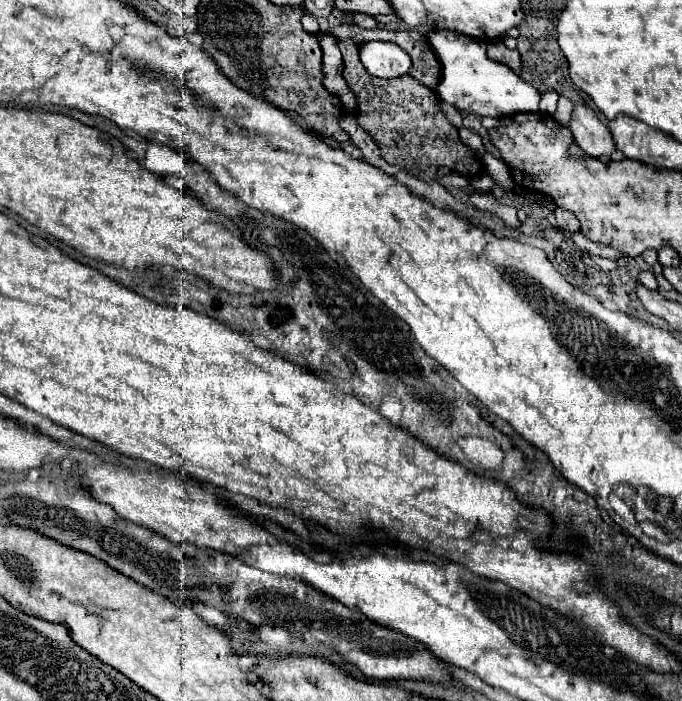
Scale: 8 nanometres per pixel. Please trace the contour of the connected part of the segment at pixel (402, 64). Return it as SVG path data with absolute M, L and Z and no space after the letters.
M365 42L359 46L359 58L367 72L379 78L403 76L411 68L409 54L393 42Z

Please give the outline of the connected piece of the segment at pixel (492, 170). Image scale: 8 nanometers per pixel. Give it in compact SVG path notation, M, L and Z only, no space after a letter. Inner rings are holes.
M485 154L485 156L483 156L483 164L485 164L489 176L493 178L493 182L495 182L497 186L507 188L507 190L513 190L513 188L515 188L513 180L511 180L511 176L509 176L509 168L505 166L505 162L495 160L491 154Z

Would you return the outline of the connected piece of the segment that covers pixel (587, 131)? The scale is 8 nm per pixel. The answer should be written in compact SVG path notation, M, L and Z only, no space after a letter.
M585 104L575 106L575 110L571 114L571 120L569 120L569 128L573 132L575 142L589 156L601 158L601 156L609 156L615 150L615 144L609 136L607 126Z

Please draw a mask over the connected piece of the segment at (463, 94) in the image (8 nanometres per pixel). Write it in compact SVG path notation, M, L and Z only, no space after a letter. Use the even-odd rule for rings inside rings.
M433 30L427 34L427 40L441 62L441 81L436 90L443 102L449 102L463 112L491 118L501 118L511 112L539 110L541 92L521 80L509 66L489 60L485 42L451 30Z

